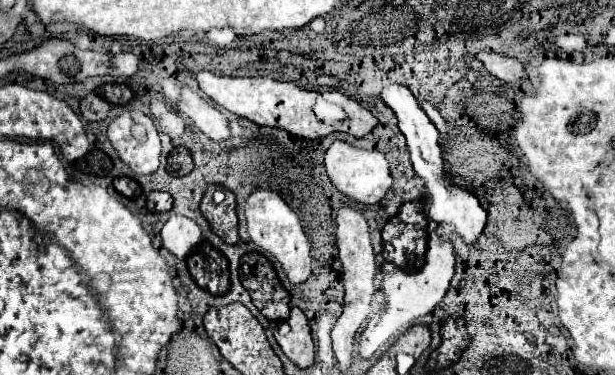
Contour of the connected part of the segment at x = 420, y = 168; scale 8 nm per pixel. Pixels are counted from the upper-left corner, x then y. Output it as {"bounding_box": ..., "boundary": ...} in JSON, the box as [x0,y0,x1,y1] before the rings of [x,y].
{"bounding_box":[380,83,486,245],"boundary":[[[390,83],[388,87],[382,89],[380,99],[394,111],[394,115],[398,119],[398,127],[400,127],[402,135],[406,137],[406,145],[410,151],[414,171],[420,179],[424,179],[426,191],[430,195],[430,209],[428,209],[430,219],[436,223],[446,223],[454,233],[458,233],[464,239],[466,245],[476,245],[486,227],[486,211],[480,207],[478,199],[472,193],[468,193],[460,187],[454,187],[450,183],[450,179],[446,177],[442,151],[438,145],[438,141],[440,141],[438,129],[432,125],[432,121],[422,111],[422,107],[418,105],[418,101],[414,99],[414,95],[410,93],[410,89],[406,85]]]}

